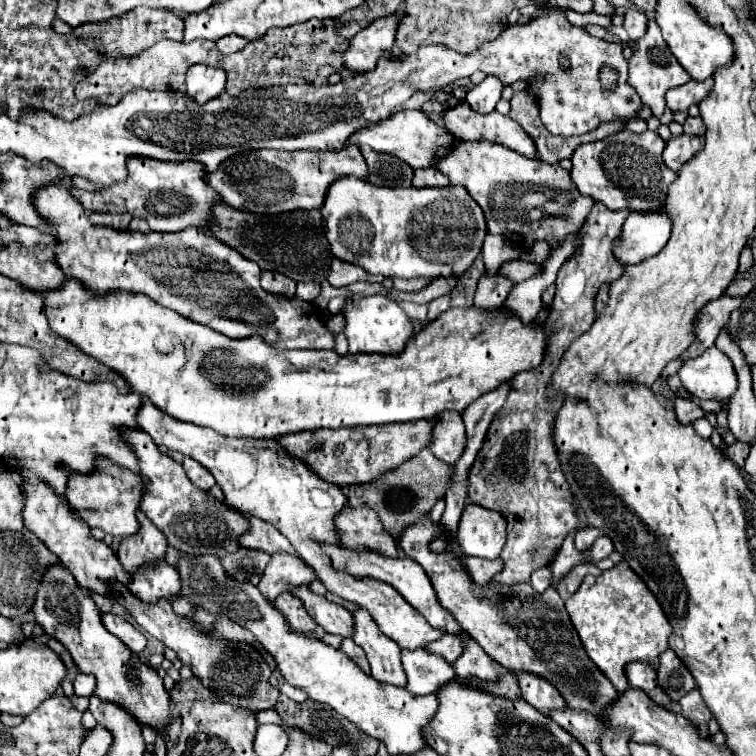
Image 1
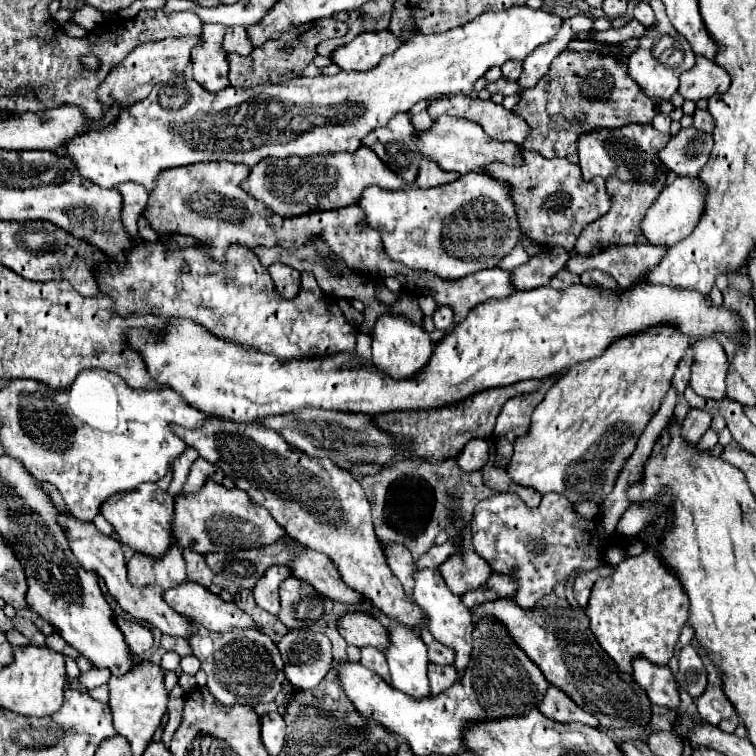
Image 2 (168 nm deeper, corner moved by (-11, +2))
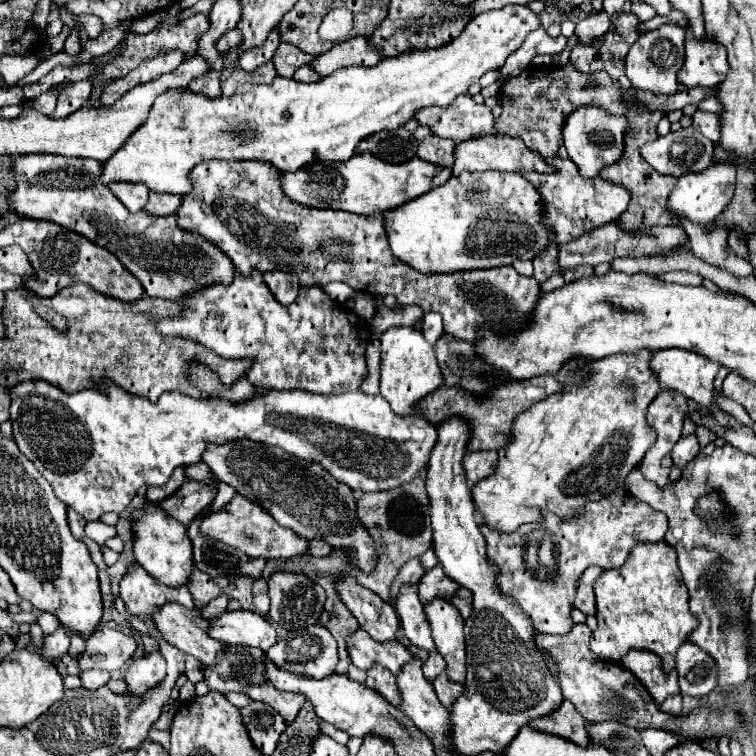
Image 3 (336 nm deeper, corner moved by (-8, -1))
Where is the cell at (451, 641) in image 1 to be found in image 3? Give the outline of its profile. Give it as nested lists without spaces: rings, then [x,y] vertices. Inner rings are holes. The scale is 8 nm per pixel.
[[[431,651],[431,653],[429,653],[429,659],[423,663],[425,679],[435,681],[435,677],[437,677],[439,673],[443,673],[443,671],[445,671],[445,661],[443,661],[443,657],[441,657],[437,651]]]

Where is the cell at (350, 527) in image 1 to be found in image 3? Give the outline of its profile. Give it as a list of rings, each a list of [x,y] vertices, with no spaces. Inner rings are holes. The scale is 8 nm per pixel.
[[[405,585],[395,601],[395,609],[401,617],[401,625],[403,631],[407,635],[407,639],[423,651],[433,651],[433,637],[429,633],[429,623],[423,611],[423,605],[417,597],[417,587],[415,585]]]

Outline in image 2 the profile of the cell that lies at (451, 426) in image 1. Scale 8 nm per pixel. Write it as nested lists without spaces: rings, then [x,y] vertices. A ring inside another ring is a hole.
[[[474,438],[472,442],[468,442],[468,446],[464,446],[464,452],[456,456],[456,462],[464,472],[480,470],[486,464],[486,460],[488,460],[488,442],[482,438]]]

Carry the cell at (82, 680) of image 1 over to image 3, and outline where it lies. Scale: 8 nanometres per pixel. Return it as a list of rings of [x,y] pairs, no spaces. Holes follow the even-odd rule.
[[[87,669],[87,671],[81,671],[81,681],[83,681],[85,689],[99,689],[99,687],[107,685],[109,673],[99,671],[99,669]]]

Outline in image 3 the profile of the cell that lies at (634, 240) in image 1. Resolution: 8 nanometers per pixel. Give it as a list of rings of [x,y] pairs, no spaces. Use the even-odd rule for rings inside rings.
[[[711,163],[709,169],[703,169],[701,173],[687,173],[685,177],[679,177],[677,187],[673,189],[669,197],[669,209],[677,217],[687,217],[693,223],[711,223],[723,209],[729,205],[735,193],[735,165],[733,163]]]

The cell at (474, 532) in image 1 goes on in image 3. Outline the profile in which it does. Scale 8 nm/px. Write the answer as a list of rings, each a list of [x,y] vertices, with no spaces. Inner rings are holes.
[[[625,487],[615,489],[607,497],[599,501],[589,501],[589,511],[577,519],[559,519],[553,513],[545,515],[545,521],[541,525],[527,525],[521,527],[515,533],[499,533],[495,529],[489,529],[487,525],[481,525],[481,533],[487,541],[487,555],[491,561],[497,563],[501,569],[501,575],[497,577],[497,585],[505,595],[513,597],[519,607],[531,617],[537,633],[547,635],[565,635],[573,627],[571,611],[573,611],[573,597],[577,589],[577,581],[581,573],[591,567],[599,565],[603,569],[617,569],[625,563],[625,557],[631,553],[631,547],[639,541],[661,541],[667,531],[667,517],[663,513],[657,513],[655,509],[649,509],[643,501],[637,501]]]

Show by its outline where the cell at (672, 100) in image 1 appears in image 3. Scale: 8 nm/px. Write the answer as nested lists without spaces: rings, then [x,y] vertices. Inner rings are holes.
[[[687,27],[685,31],[685,63],[677,73],[685,87],[717,87],[725,81],[729,71],[727,53],[723,45],[709,41],[705,35],[697,39]]]

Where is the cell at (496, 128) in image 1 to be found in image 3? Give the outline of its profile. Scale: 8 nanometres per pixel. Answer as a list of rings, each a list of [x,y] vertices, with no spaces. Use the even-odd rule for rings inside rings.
[[[461,95],[447,107],[425,107],[415,113],[415,119],[419,121],[419,125],[429,127],[435,137],[453,141],[467,141],[469,137],[483,137],[495,133],[495,117],[491,109],[485,105],[477,105],[471,95]]]

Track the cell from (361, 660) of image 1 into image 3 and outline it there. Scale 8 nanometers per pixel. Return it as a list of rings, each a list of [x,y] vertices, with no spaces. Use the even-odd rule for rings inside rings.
[[[375,665],[373,669],[367,671],[365,685],[371,687],[371,689],[375,689],[375,691],[379,691],[395,707],[397,707],[397,701],[401,701],[401,693],[397,693],[395,675],[389,673],[389,669],[385,669],[381,665]]]

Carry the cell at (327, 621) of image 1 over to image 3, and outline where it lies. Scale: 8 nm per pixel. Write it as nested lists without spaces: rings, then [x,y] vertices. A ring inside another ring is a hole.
[[[357,629],[349,639],[347,639],[349,655],[355,667],[367,671],[373,665],[387,667],[393,675],[401,673],[401,669],[413,661],[413,653],[399,641],[389,641],[389,643],[379,643],[369,637],[363,629]]]

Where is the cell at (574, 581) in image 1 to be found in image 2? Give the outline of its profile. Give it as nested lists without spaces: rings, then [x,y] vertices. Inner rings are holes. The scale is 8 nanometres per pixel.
[[[598,566],[596,570],[584,570],[578,574],[576,578],[576,584],[574,584],[574,598],[578,600],[578,604],[582,608],[586,608],[588,604],[588,596],[590,596],[590,590],[594,586],[594,582],[600,578],[600,576],[610,576],[614,572],[612,566]]]

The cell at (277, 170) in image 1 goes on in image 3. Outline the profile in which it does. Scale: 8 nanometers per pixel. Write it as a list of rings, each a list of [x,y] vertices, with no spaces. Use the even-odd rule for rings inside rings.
[[[371,153],[353,155],[345,163],[315,163],[295,173],[283,173],[281,185],[289,199],[317,209],[341,209],[357,215],[385,213],[401,207],[403,203],[431,191],[431,181],[437,175],[437,165],[429,165],[419,157],[413,161],[391,165]]]

